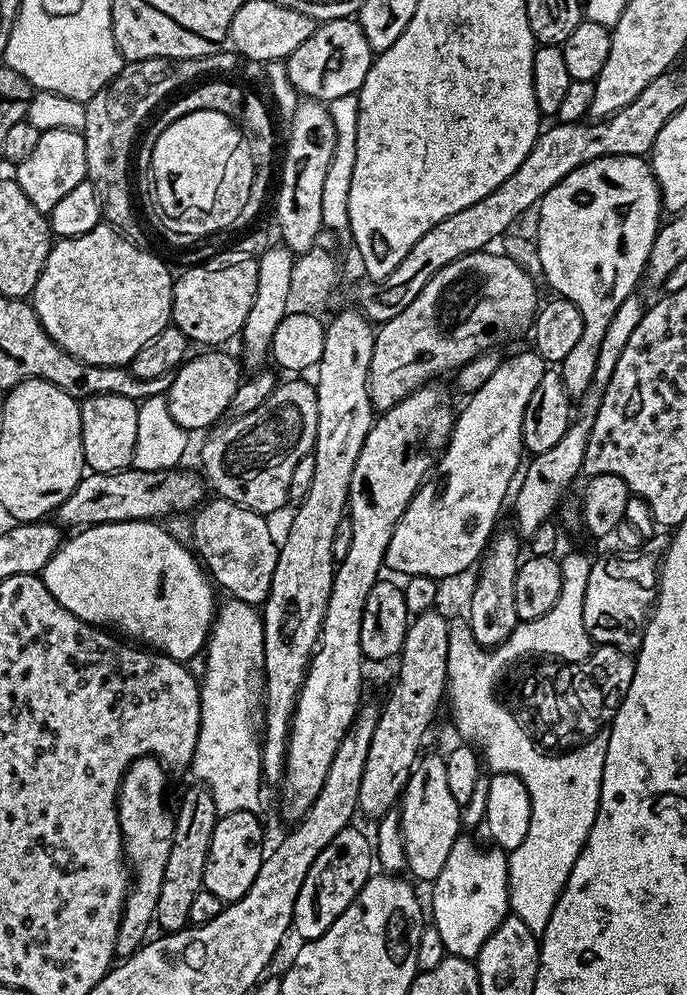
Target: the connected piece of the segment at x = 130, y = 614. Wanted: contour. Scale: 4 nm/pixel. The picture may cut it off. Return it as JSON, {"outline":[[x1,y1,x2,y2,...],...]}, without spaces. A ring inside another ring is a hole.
{"outline":[[127,520,126,522,114,522,113,524,96,524,93,528,80,530,69,536,72,537,69,540,67,537,53,556,48,559,48,564,44,568,42,576,45,586,50,590,50,594,54,594,57,602,62,606,66,606,66,610,70,610,70,614,74,614,87,624,95,624,105,630,115,630,117,633,125,632,125,634,120,634,125,637,133,636,133,638,128,637,133,641,145,640,148,643,145,645,151,646,163,655,171,656,172,659,181,662,188,662,192,657,197,657,205,651,218,609,218,599,216,600,215,594,212,593,214,584,206,575,201,561,185,545,172,538,164,526,150,520]]}

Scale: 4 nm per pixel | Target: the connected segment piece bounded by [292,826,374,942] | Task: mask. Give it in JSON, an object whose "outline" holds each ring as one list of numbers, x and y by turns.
{"outline":[[349,826,341,830,314,858,314,866,310,866,310,874,306,874,306,882,302,882,302,890,298,890,298,902,294,902,292,928,301,937,301,941,316,940,327,928,340,917,342,910,350,906,350,902,362,890,368,877,374,872,374,844,356,829]]}

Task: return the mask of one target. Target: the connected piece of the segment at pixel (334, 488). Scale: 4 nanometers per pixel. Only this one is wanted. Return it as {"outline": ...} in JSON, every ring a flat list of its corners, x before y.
{"outline":[[355,307,340,312,327,321,324,330,324,349,318,367,315,369,314,383,318,398,318,430,316,444,312,447,314,458,314,478,310,490,295,505,296,513,288,524,288,533,279,545,278,566,274,566,274,582,270,582,270,594,262,605,264,621,264,668,262,714,264,712,264,740,260,744,261,770,263,779,269,784,279,785,284,778,284,759,288,757,288,735,292,729,292,715,296,709,296,699,302,690,302,682,308,673,308,663,320,643,320,631,324,625,326,606,332,589,334,561,332,547,338,522,348,511,350,478,354,478,354,466,362,446,370,434,374,423,374,409,368,393,370,358,374,354,376,333,367,316]]}

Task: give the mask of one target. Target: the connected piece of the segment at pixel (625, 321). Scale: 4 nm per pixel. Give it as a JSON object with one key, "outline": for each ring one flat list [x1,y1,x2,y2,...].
{"outline":[[636,294,628,296,626,302,622,302,622,306,618,306,618,314,614,314,614,318,610,318,610,326,606,326,606,338,602,338,602,346,598,350,598,366,594,366,594,378,590,381,590,390,586,390,586,394,579,397,578,409,572,417,571,424,568,425,566,434,558,443,554,446,550,446,550,450,535,453,535,455,531,457,532,461,530,461,529,464,527,461,526,467,519,477,518,487,514,492,514,500,516,496,517,526,515,525,515,527,518,529,521,537,532,537,535,531,538,530,538,526,553,519,554,515,552,515,552,511,559,506,560,499,564,496,564,491,575,482,576,475,578,477,581,475,584,467,584,455,586,454,586,442,590,438,590,430,594,426,594,418,598,414,598,406,602,402,606,386,614,374,614,366,618,366,618,358,622,358,622,350,626,350,626,342,630,342,630,334,634,334,634,326,638,326,638,322,642,322,642,318,646,311,646,304,643,304,638,297,639,295]]}

